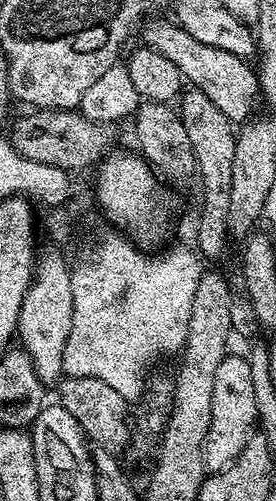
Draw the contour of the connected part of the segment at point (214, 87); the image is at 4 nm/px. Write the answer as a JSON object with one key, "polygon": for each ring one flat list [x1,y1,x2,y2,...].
{"polygon":[[152,19,145,22,143,46,153,47,162,57,174,61,178,65,181,76,188,79,195,90,206,93,232,124,240,125,257,110,260,99,260,83,255,70,248,68,248,59,239,59,234,53,226,53,226,49,214,49,214,45,202,45,195,37,190,37,175,22,167,23,164,19]]}

